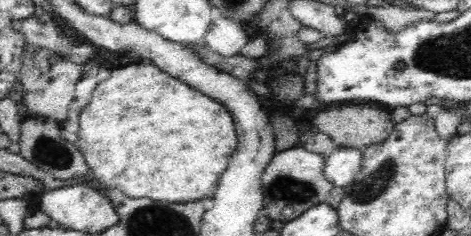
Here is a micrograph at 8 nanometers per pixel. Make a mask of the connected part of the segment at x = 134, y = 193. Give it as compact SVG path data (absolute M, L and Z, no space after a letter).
M152 62L129 64L129 66L119 66L117 70L115 68L111 68L111 70L113 70L111 76L93 90L89 104L83 108L83 112L79 116L77 147L83 153L85 162L90 172L93 172L94 178L111 188L121 190L123 194L127 194L126 197L128 198L151 198L151 200L167 200L167 202L179 203L203 199L211 200L211 196L217 188L217 180L219 180L221 172L227 168L238 144L235 121L233 121L232 113L228 107L209 95L201 94L200 91L193 89L181 79L173 78L172 75L168 75Z

